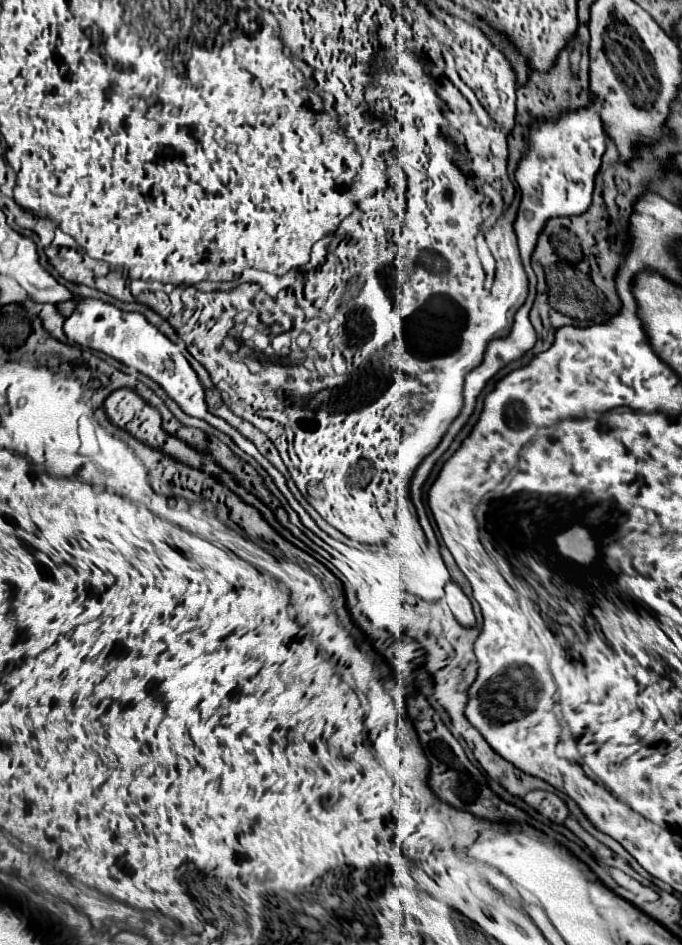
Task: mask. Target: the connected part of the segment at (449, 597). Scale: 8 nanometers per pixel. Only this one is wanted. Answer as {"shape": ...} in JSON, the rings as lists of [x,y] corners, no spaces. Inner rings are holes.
{"shape":[[[448,582],[444,592],[446,592],[446,602],[448,602],[456,622],[460,626],[466,626],[466,628],[476,628],[476,618],[474,618],[474,612],[472,612],[472,604],[464,596],[460,586],[454,584],[454,582]]]}

